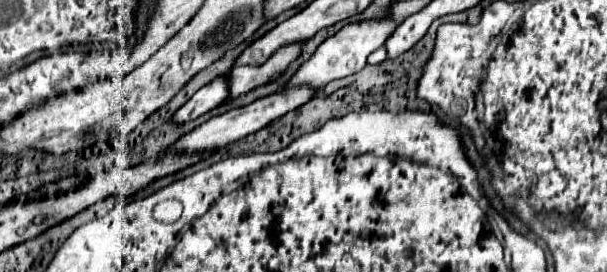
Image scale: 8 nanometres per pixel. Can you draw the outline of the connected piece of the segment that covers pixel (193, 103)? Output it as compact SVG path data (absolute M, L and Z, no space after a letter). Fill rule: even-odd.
M227 74L217 76L215 80L211 80L209 84L205 84L203 88L199 88L175 114L175 120L193 120L201 114L205 114L207 110L223 104L227 100Z

